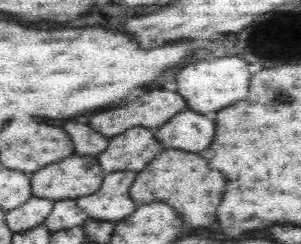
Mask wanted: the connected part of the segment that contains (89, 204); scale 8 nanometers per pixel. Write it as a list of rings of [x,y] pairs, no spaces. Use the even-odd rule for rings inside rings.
[[[123,171],[107,174],[99,192],[81,196],[75,201],[91,219],[118,222],[133,214],[133,210],[137,210],[129,194],[135,176],[135,172]]]

